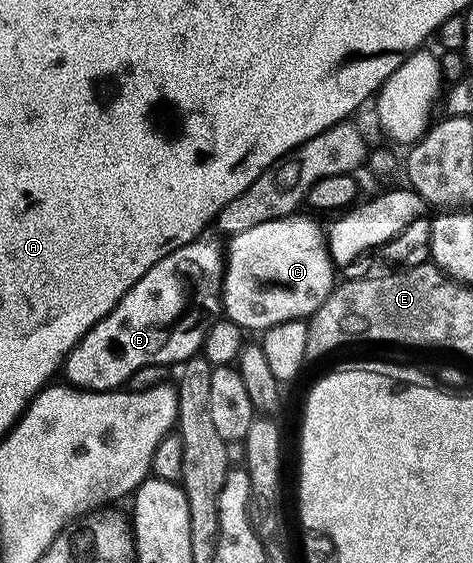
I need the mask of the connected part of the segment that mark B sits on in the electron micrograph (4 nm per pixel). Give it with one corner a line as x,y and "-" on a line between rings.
197,239
170,251
142,279
122,295
120,302
86,335
80,337
68,356
64,358
62,377
69,386
94,393
106,393
127,386
136,371
147,365
162,364
179,366
188,358
197,356
203,350
204,340
215,321
222,317
222,294
224,292
224,258
226,249
216,241

